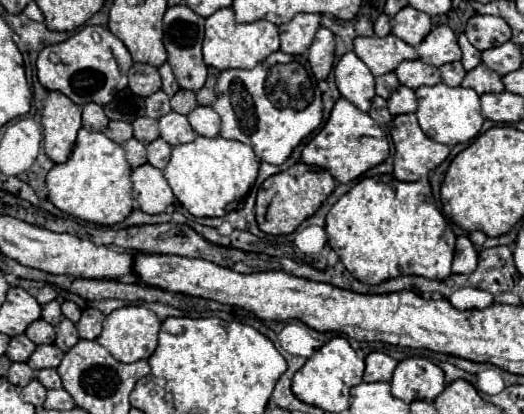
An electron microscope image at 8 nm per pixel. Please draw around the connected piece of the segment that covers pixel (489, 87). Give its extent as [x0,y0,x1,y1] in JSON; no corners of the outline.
[461,63,505,95]

